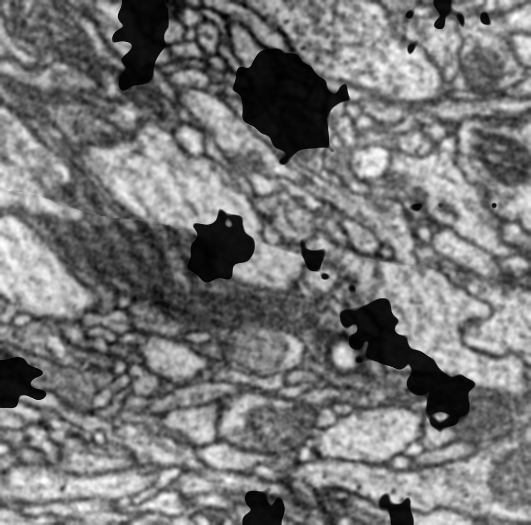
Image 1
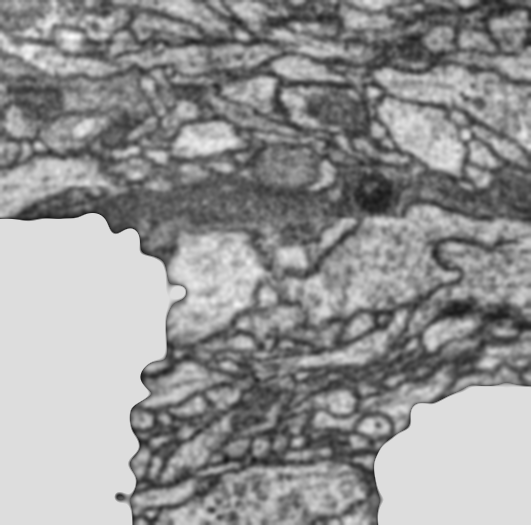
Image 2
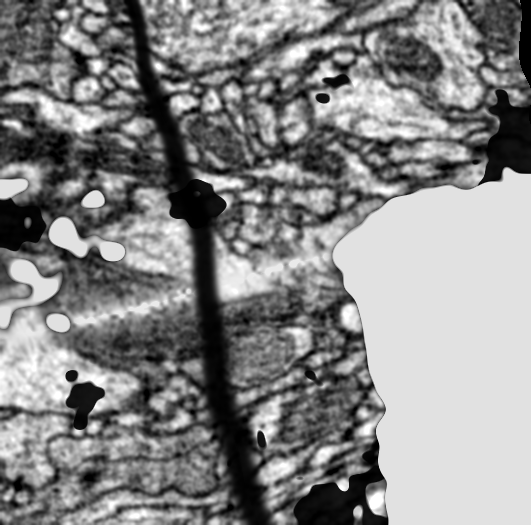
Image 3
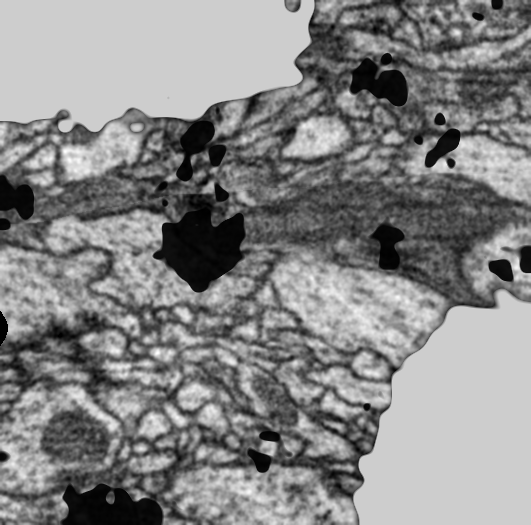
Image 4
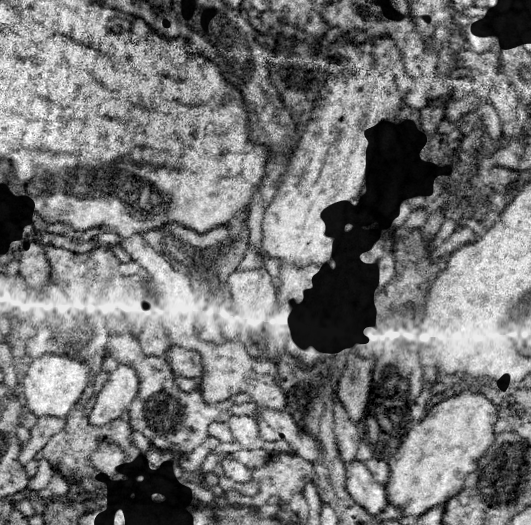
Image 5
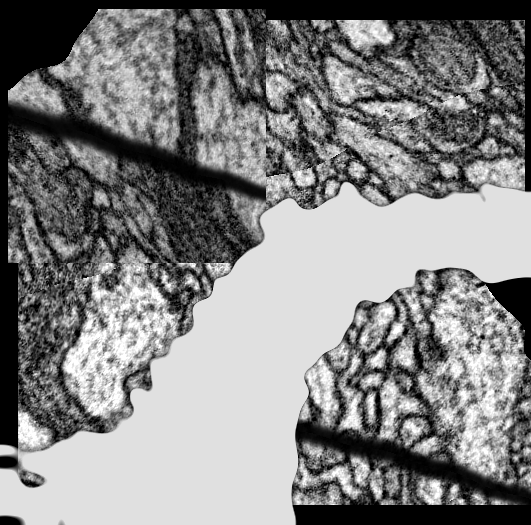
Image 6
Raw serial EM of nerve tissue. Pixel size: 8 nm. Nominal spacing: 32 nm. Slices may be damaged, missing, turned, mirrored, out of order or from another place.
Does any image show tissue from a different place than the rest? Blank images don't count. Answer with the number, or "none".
5

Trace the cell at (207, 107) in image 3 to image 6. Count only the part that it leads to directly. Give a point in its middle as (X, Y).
(428, 445)

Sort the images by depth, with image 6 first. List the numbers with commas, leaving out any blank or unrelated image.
6, 4, 2, 1, 3

